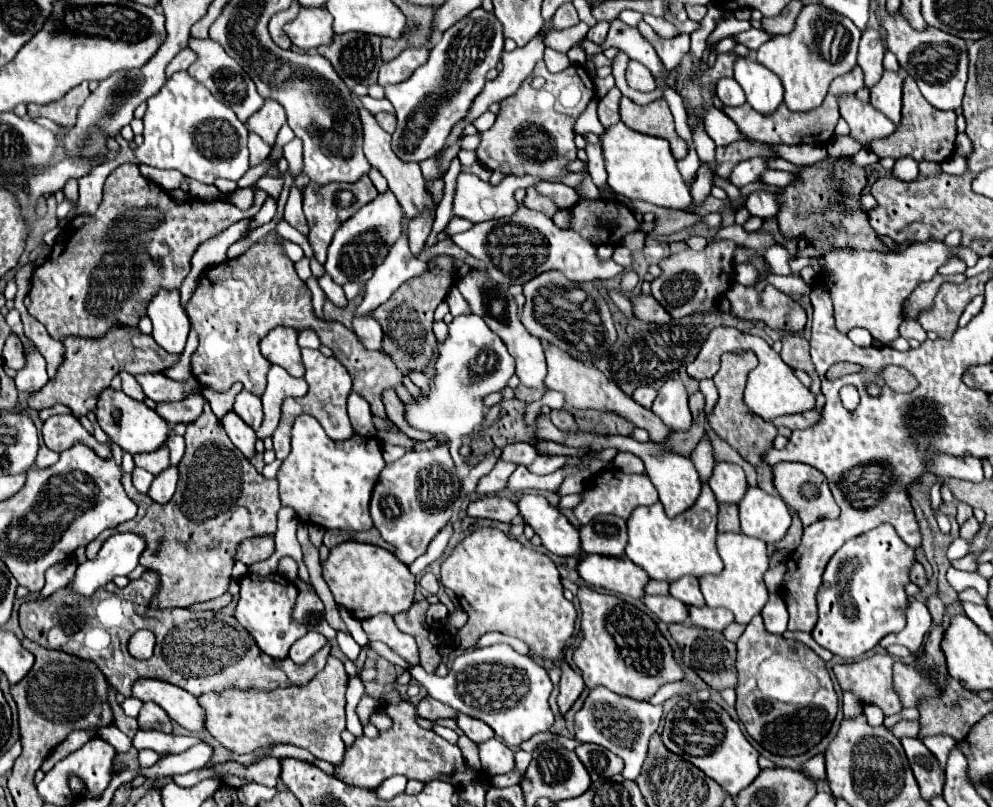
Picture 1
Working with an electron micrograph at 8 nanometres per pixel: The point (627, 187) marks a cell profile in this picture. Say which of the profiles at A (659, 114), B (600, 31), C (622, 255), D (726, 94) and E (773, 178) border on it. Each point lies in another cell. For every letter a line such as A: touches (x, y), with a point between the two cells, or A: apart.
A: touches (652, 136)
B: apart
C: apart
D: apart
E: apart

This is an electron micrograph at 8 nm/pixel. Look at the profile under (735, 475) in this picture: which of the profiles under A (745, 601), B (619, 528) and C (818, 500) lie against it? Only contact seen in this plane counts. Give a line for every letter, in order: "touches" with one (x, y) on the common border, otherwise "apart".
A: apart
B: apart
C: apart

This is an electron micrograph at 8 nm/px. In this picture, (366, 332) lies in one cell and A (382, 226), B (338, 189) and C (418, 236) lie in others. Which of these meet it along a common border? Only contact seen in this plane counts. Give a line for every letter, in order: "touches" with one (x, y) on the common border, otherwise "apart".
A: apart
B: apart
C: apart

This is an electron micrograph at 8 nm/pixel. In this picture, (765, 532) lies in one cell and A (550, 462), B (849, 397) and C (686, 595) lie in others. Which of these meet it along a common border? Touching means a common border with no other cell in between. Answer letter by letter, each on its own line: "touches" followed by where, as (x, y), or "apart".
A: apart
B: apart
C: apart

